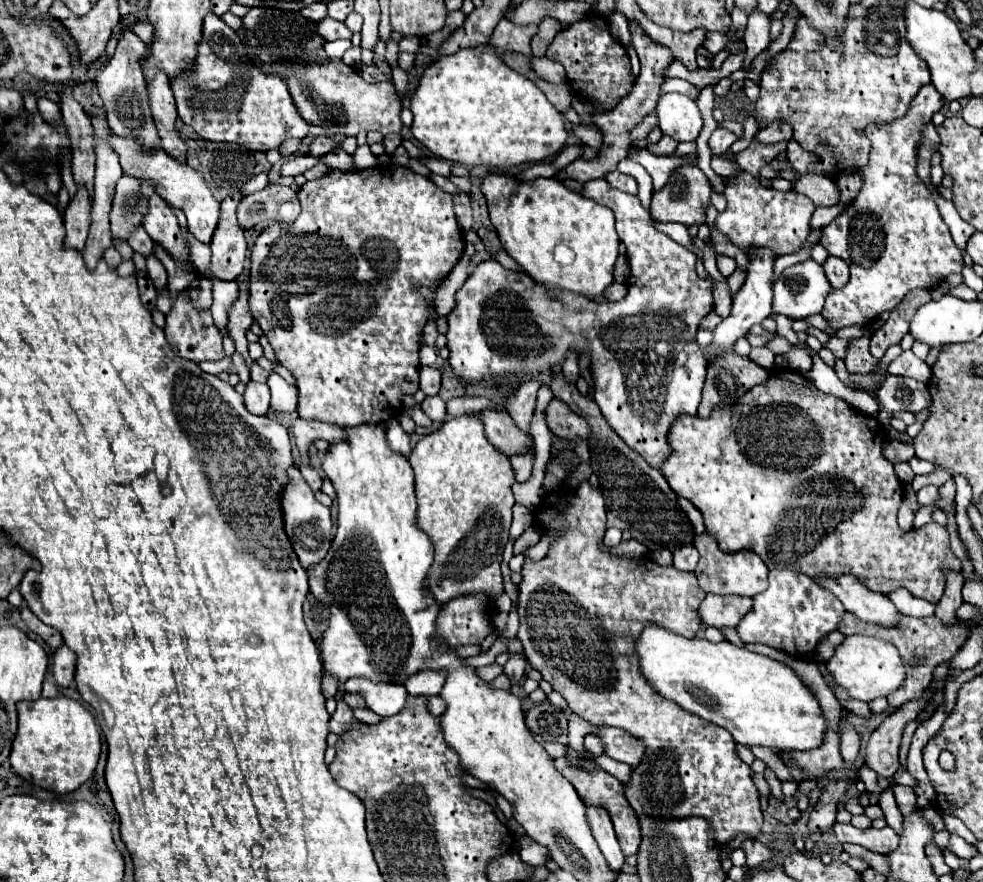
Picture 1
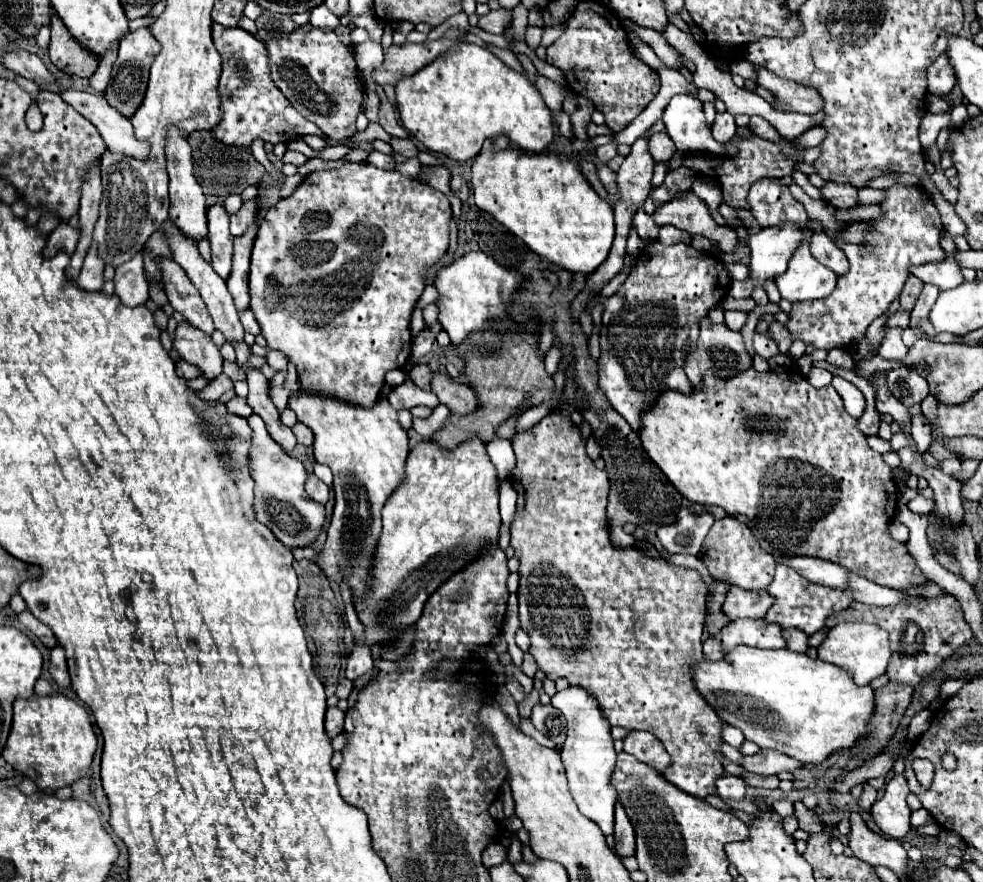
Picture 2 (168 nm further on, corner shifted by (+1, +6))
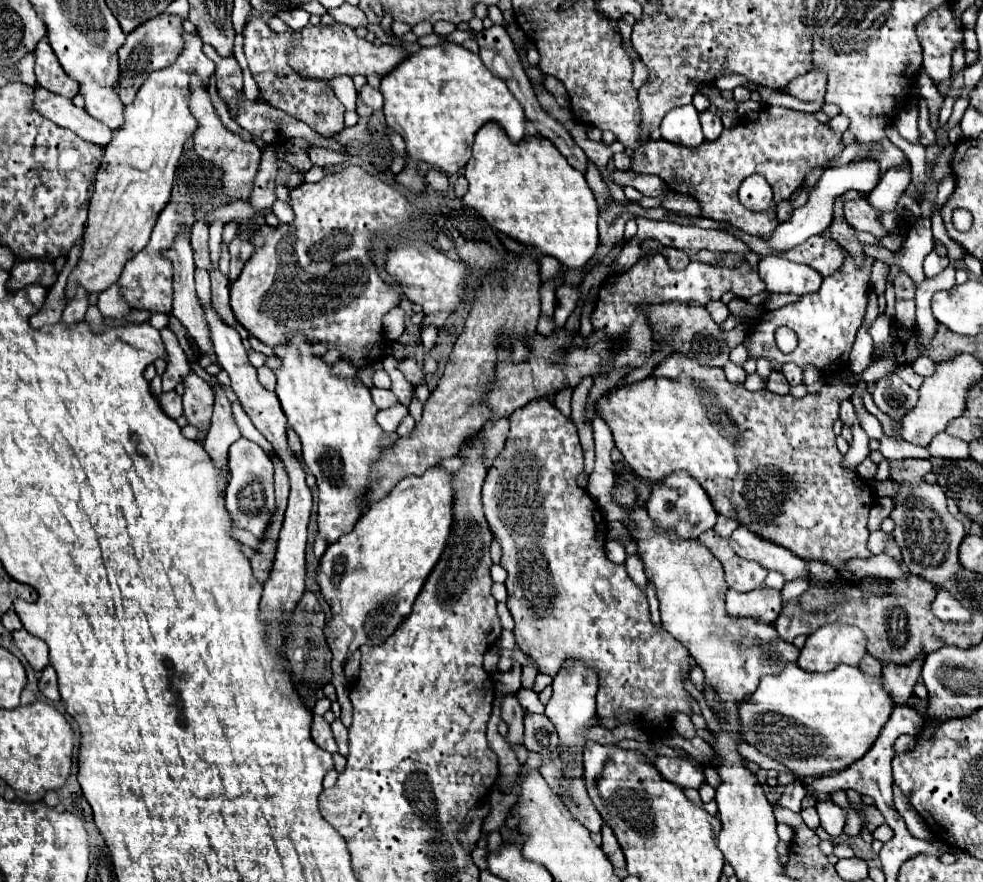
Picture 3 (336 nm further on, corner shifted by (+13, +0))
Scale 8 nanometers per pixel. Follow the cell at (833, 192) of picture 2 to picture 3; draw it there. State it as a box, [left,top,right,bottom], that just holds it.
[843,199,887,237]

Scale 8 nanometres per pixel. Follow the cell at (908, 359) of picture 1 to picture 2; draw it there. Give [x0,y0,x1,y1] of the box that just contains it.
[879,327,907,359]

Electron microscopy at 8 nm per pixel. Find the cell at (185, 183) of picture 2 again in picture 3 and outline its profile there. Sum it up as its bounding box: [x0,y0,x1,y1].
[163,229,213,353]

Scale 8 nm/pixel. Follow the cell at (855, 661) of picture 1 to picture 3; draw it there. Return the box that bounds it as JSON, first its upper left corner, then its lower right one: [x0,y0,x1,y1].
[797,623,867,671]

